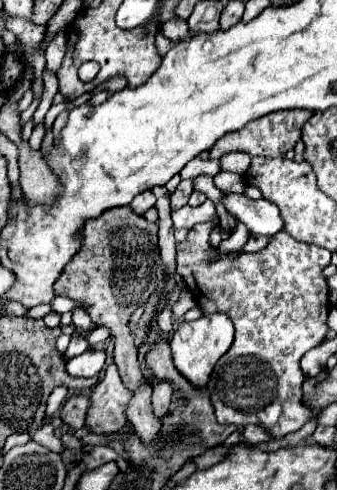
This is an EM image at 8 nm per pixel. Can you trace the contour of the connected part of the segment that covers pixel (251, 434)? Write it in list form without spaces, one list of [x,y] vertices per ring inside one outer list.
[[[246,425],[242,429],[242,437],[250,445],[256,445],[256,443],[262,443],[262,441],[268,441],[270,439],[268,433],[264,433],[262,429],[258,429],[258,425]]]

